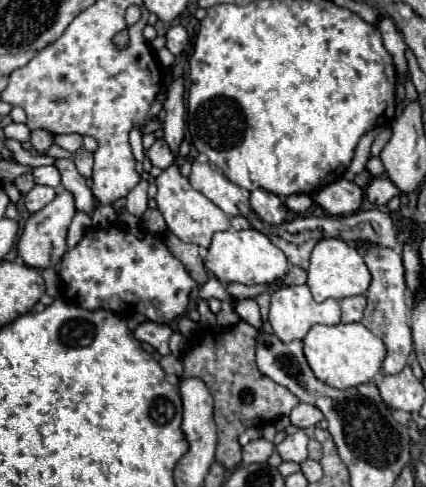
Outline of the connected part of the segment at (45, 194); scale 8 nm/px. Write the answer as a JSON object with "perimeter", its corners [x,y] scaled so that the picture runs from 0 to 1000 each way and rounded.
{"perimeter":[[[85,380],[66,400],[61,400],[61,429],[70,437],[94,433],[103,421],[113,421],[131,400],[131,388],[108,384],[108,380]]]}

